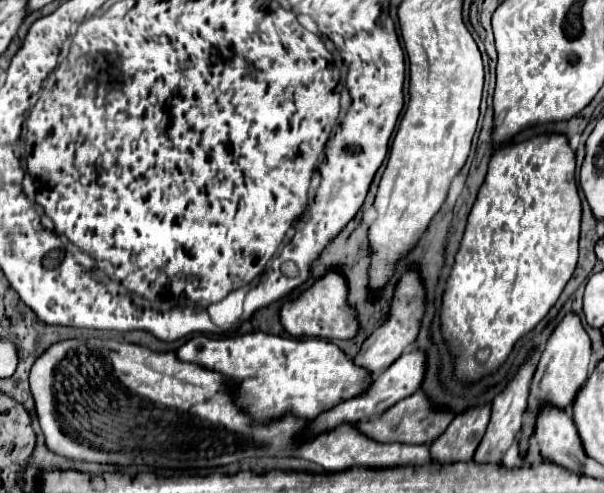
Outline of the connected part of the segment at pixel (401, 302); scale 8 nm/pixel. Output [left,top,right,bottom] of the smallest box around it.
[354,269,426,377]

